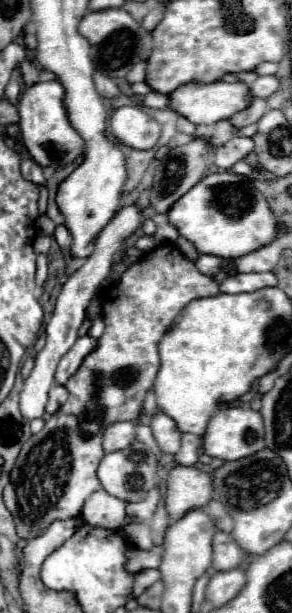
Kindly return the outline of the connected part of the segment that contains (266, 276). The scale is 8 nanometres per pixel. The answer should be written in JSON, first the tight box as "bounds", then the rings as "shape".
{"bounds":[220,272,276,294],"shape":[[[258,272],[258,274],[236,274],[226,278],[220,284],[220,292],[238,294],[238,292],[256,292],[266,286],[276,286],[276,276],[272,272]]]}

